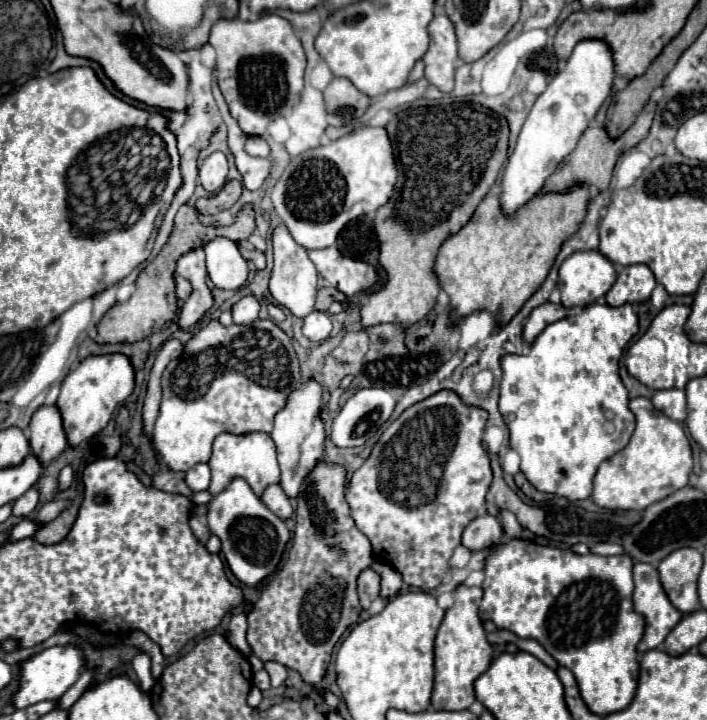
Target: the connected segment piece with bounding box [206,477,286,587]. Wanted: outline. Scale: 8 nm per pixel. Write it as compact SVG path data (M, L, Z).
M232 479L222 493L212 497L206 519L210 531L222 541L222 553L240 583L258 587L262 579L278 567L286 546L280 543L276 534L276 515L260 501L258 495L254 495L244 479Z

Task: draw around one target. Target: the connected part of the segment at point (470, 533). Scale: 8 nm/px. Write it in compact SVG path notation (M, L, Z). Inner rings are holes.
M482 515L468 523L468 527L462 533L462 545L468 547L470 551L480 551L500 543L500 537L502 537L502 527L498 519L492 515Z

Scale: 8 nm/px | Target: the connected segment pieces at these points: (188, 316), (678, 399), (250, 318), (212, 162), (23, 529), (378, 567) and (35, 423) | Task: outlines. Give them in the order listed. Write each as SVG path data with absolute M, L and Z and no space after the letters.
M202 283L202 287L194 287L192 295L180 309L180 315L178 315L180 329L194 327L210 307L212 307L212 293L206 287L206 283Z
M664 389L652 395L652 405L674 421L686 419L686 393L682 389Z
M242 297L236 305L232 305L232 317L234 323L244 325L244 323L254 323L258 319L260 303L254 297Z
M220 151L212 153L200 167L200 183L210 193L222 189L222 185L226 183L226 175L228 175L228 159Z
M20 521L12 533L10 533L10 539L18 541L18 539L24 539L24 537L32 537L44 523L34 523L34 521Z
M374 561L371 568L381 576L380 595L382 597L390 599L390 597L398 595L404 589L402 575L394 567L390 567L390 565L379 561Z
M42 405L30 421L30 447L42 465L52 463L68 445L62 415L56 405Z

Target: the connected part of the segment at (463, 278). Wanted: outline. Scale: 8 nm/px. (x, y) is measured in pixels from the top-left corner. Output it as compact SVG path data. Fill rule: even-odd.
M580 185L580 187L572 187L572 191L568 193L536 195L512 217L502 213L498 195L486 195L484 201L478 205L476 213L472 215L470 223L442 243L434 263L434 273L438 277L438 283L450 295L450 315L468 317L474 311L484 309L492 313L496 325L506 325L528 301L528 297L544 283L562 243L578 231L580 223L586 217L586 205L590 199L588 191L590 191L588 185Z

